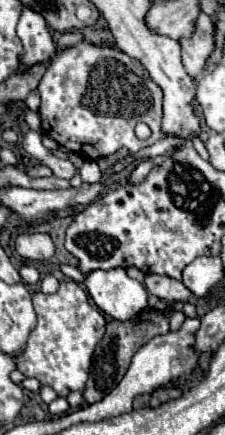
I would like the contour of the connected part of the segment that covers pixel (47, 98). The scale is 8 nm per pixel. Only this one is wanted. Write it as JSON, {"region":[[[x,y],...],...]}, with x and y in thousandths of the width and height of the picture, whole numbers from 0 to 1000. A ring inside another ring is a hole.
{"region":[[[382,97],[338,101],[222,143],[169,211],[187,230],[169,248],[187,303],[373,368],[489,359],[533,340],[613,349],[729,317],[711,299],[720,207],[649,175],[649,156],[613,147],[613,138],[578,138],[578,129],[524,120],[524,110],[453,110]],[[613,280],[658,285],[676,299],[676,313],[640,326],[596,313]]]}

